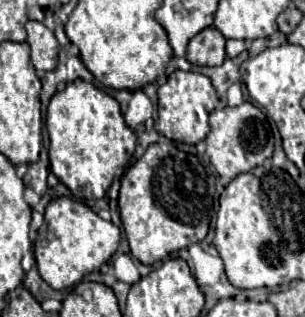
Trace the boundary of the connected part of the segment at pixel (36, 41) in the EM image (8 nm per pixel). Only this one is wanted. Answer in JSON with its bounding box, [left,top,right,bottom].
[28,21,58,71]

